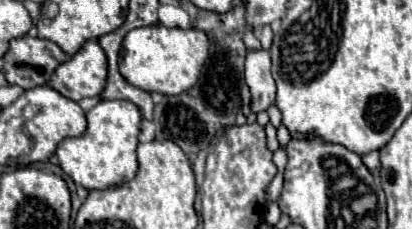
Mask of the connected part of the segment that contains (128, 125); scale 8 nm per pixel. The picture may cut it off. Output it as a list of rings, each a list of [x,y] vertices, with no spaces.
[[[99,101],[87,113],[87,131],[79,139],[63,139],[57,147],[61,169],[85,189],[109,189],[131,181],[139,169],[137,143],[141,131],[141,111],[129,101]]]

